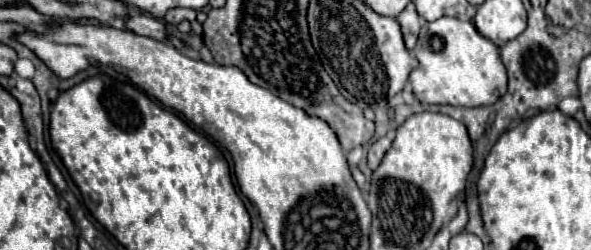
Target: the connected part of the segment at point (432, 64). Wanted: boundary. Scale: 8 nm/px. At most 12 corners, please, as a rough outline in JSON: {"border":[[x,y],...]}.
{"border":[[471,21],[425,23],[421,103],[481,107],[507,91],[499,47]]}

